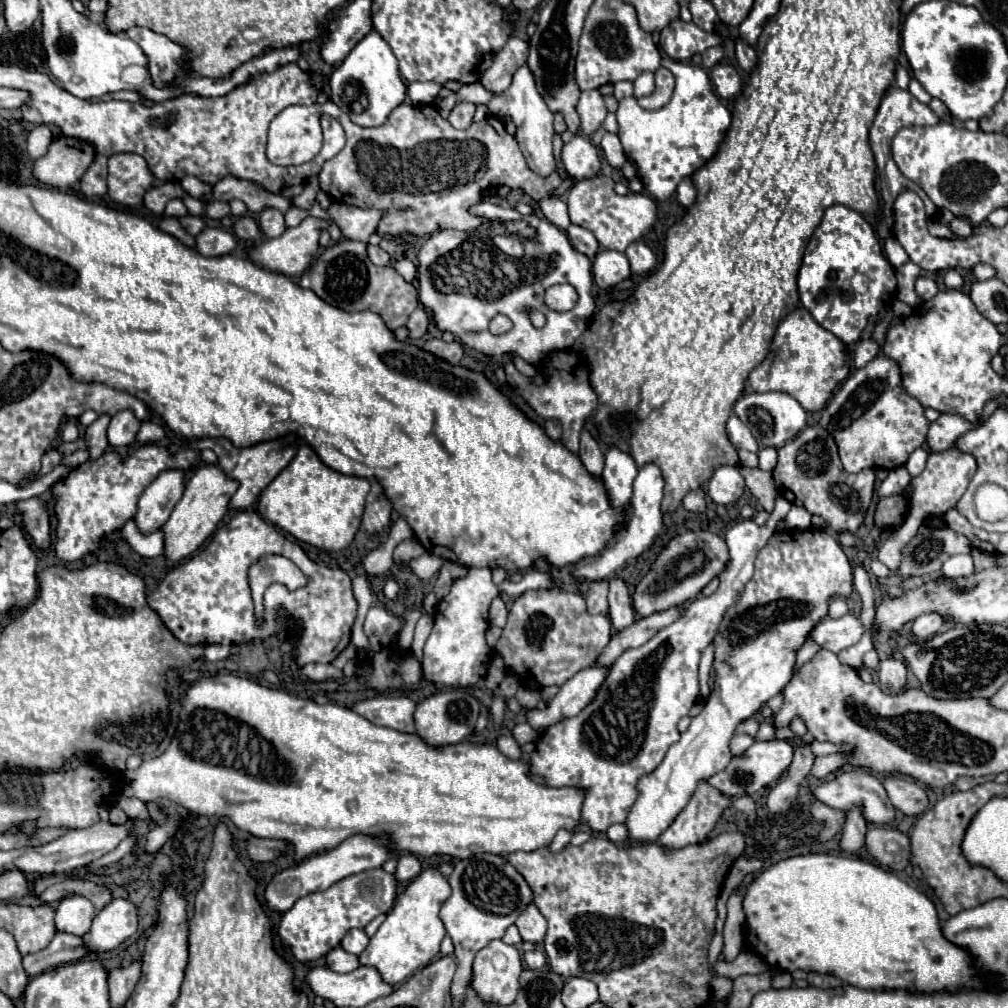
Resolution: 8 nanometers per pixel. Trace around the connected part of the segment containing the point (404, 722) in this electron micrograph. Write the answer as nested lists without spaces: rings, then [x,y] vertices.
[[[379,694],[369,700],[357,702],[353,710],[377,726],[387,726],[399,732],[413,734],[415,732],[415,722],[413,722],[415,706],[417,704],[409,696]]]

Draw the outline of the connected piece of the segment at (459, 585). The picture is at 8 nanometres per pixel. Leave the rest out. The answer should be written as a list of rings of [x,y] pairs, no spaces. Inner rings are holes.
[[[469,566],[467,574],[457,578],[451,592],[437,604],[435,626],[423,650],[423,676],[443,686],[473,686],[487,674],[491,650],[485,644],[485,630],[489,626],[489,604],[499,596],[499,586],[491,582],[491,568]]]

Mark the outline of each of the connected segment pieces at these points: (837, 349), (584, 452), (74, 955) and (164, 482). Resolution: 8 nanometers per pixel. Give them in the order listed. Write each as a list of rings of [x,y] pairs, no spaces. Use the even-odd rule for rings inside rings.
[[[797,308],[777,326],[769,356],[749,374],[749,384],[755,392],[787,392],[807,412],[819,412],[845,376],[845,344],[821,328],[805,308]]]
[[[587,430],[581,432],[581,450],[579,450],[579,458],[583,462],[583,466],[589,470],[591,476],[601,478],[601,470],[605,466],[605,454],[599,448],[599,444],[591,438],[591,434]]]
[[[57,932],[45,950],[23,956],[23,968],[29,976],[37,976],[61,964],[83,960],[89,954],[91,950],[85,946],[85,942],[79,936]]]
[[[171,468],[163,470],[141,494],[135,522],[141,532],[161,528],[185,492],[185,472]]]

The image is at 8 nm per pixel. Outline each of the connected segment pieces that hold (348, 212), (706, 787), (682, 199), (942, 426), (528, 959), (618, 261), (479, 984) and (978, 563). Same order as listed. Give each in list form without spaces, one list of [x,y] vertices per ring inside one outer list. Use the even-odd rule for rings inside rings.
[[[333,202],[327,210],[329,218],[341,228],[345,238],[367,242],[367,238],[377,230],[379,220],[383,218],[381,210],[375,208],[357,208]]]
[[[707,780],[699,782],[687,806],[679,812],[673,824],[659,836],[659,844],[667,848],[683,848],[687,844],[699,844],[717,826],[725,808],[731,800],[713,788]]]
[[[685,178],[685,182],[681,182],[681,186],[677,188],[677,202],[687,208],[695,202],[695,196],[697,196],[697,192],[695,192],[691,178]]]
[[[941,414],[929,428],[927,446],[931,452],[945,452],[949,448],[955,448],[957,438],[973,428],[975,426],[971,422],[965,422],[965,418],[961,418],[959,414]]]
[[[531,950],[531,952],[525,952],[525,954],[523,954],[523,960],[525,960],[527,968],[539,970],[539,968],[545,964],[545,954],[543,954],[541,950]]]
[[[607,248],[597,252],[593,260],[593,278],[599,288],[611,288],[621,280],[627,280],[629,276],[631,276],[631,268],[623,252],[607,250]]]
[[[493,940],[477,952],[473,962],[473,988],[485,1000],[509,1004],[517,996],[521,954],[503,940]]]
[[[973,550],[973,560],[975,560],[975,568],[987,568],[987,566],[995,566],[995,558],[991,554],[985,554],[981,550]]]

